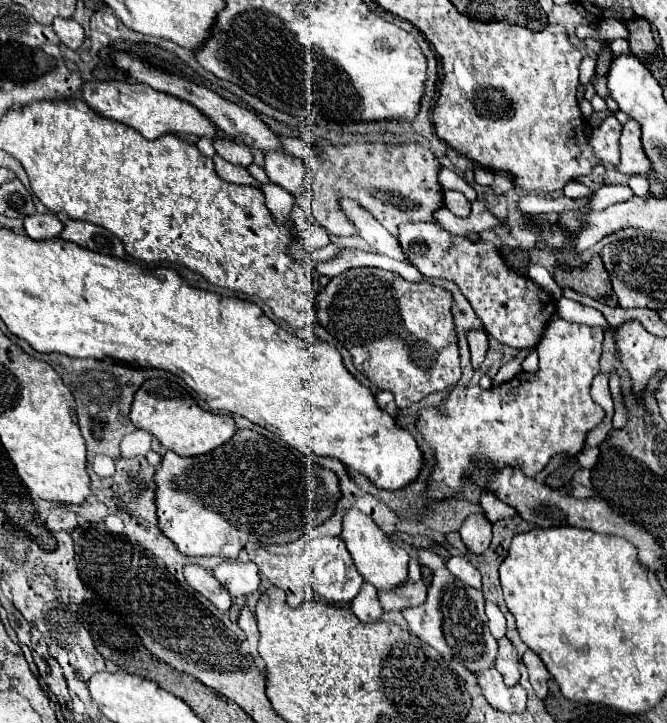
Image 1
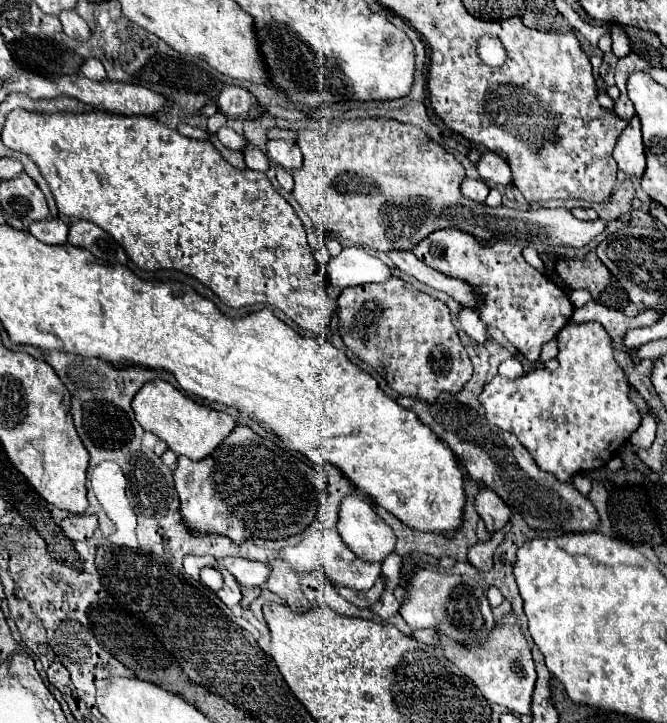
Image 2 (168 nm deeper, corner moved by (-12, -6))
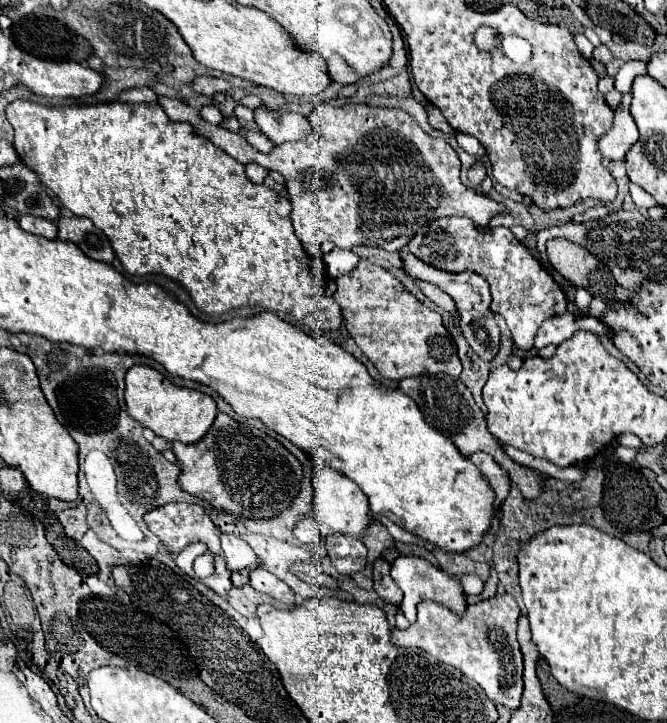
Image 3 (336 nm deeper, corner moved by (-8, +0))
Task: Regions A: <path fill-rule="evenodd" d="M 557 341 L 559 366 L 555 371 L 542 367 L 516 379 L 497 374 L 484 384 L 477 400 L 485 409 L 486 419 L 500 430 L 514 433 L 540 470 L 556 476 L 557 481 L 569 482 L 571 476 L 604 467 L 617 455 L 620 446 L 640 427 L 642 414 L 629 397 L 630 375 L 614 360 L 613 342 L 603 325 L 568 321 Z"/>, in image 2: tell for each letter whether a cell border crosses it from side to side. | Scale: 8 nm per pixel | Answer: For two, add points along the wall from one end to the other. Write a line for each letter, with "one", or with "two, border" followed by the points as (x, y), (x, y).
A: one

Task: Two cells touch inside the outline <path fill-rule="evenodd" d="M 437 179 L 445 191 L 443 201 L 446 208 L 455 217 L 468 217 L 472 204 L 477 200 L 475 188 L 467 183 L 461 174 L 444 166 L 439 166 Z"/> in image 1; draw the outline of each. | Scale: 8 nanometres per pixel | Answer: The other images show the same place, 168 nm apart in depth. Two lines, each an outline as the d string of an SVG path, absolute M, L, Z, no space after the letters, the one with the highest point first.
M439 166L437 179L443 191L458 191L465 195L472 204L477 200L475 188L467 183L461 174L454 172L454 170Z
M445 191L443 201L446 208L448 208L455 217L465 218L471 213L471 201L468 201L468 198L458 191Z

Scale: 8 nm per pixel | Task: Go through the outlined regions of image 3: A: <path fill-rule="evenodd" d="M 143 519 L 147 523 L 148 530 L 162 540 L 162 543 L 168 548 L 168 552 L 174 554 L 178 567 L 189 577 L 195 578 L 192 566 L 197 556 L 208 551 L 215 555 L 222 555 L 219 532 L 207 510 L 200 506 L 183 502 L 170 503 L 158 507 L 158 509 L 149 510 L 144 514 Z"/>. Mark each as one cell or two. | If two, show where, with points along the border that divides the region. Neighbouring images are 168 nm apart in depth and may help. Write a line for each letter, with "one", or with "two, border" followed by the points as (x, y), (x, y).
A: two, border (209, 550), (203, 542), (194, 541), (184, 546), (176, 556)

